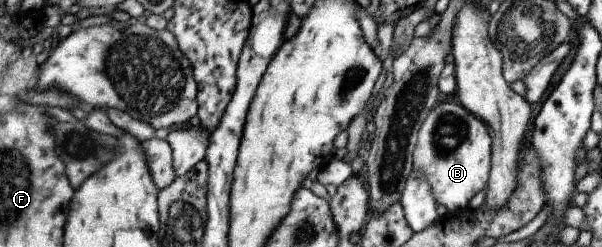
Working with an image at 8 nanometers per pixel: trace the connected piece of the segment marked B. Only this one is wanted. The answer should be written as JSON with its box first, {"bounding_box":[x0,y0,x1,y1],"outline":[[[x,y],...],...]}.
{"bounding_box":[412,102,492,213],"outline":[[[449,102],[438,103],[433,107],[420,128],[418,141],[412,154],[413,167],[426,174],[436,202],[443,204],[451,213],[467,206],[469,200],[488,184],[491,170],[492,137],[487,128],[487,124],[463,105]]]}

